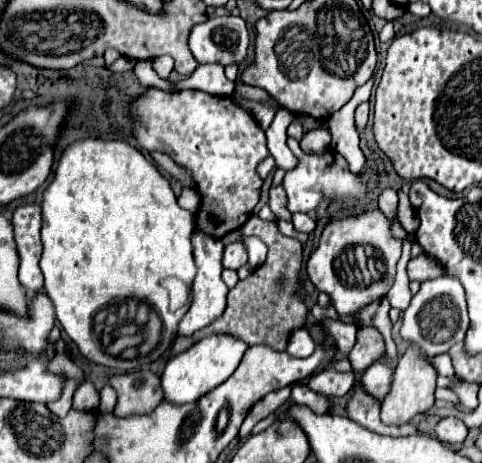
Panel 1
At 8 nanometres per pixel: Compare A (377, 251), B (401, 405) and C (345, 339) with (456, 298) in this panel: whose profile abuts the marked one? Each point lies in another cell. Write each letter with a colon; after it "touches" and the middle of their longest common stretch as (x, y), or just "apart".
A: apart
B: touches (421, 350)
C: apart

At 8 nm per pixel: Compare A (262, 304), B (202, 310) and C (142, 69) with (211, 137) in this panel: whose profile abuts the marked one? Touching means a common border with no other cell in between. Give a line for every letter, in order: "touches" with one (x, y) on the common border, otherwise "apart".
A: touches (246, 221)
B: touches (208, 235)
C: touches (161, 89)

